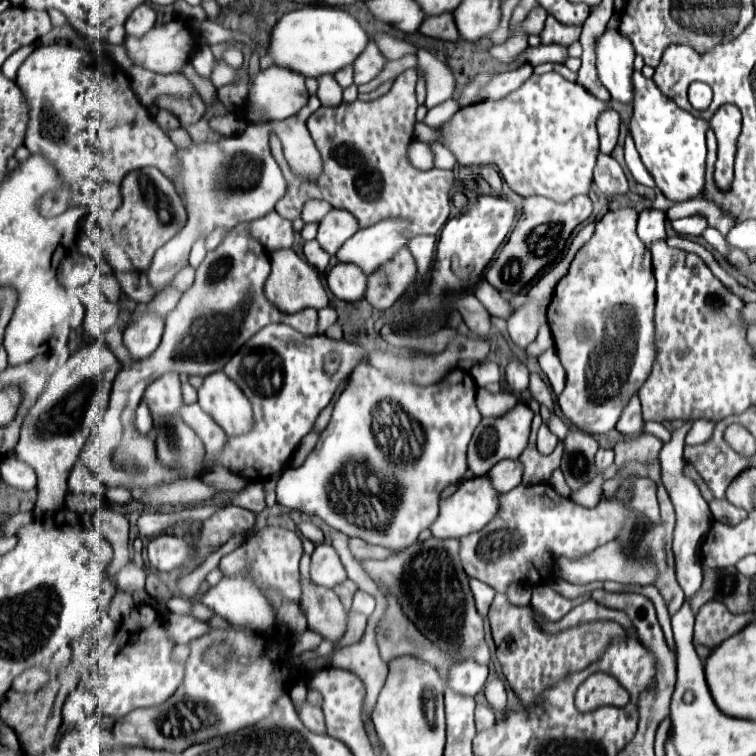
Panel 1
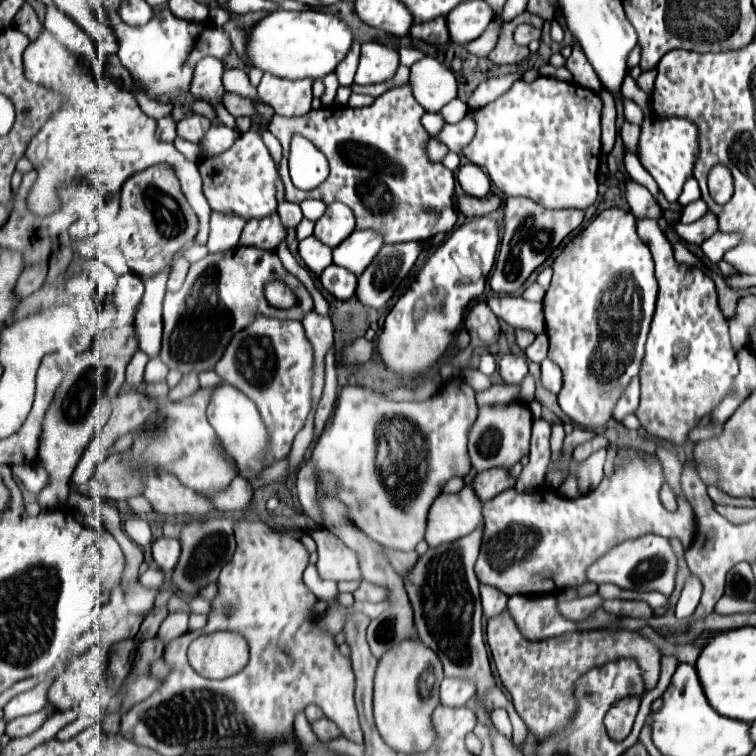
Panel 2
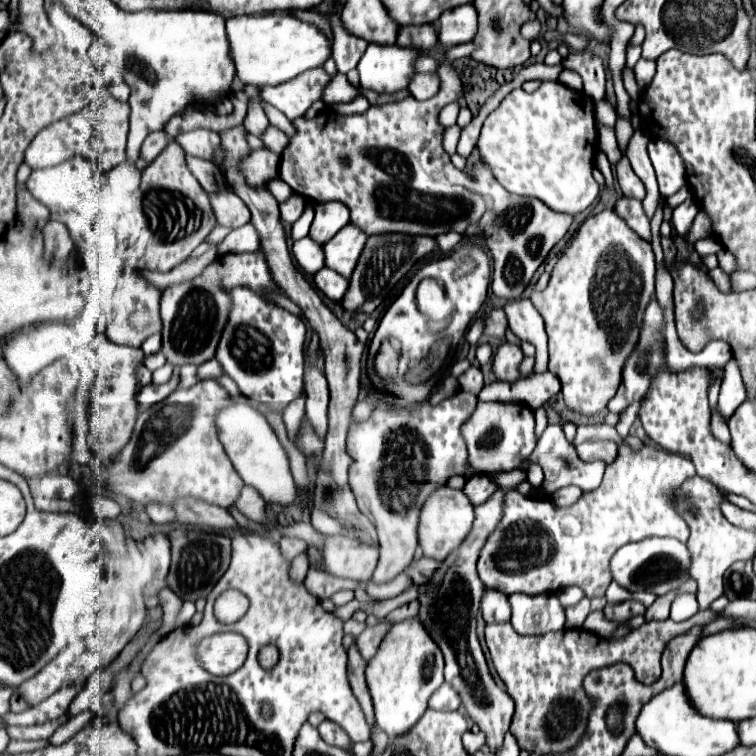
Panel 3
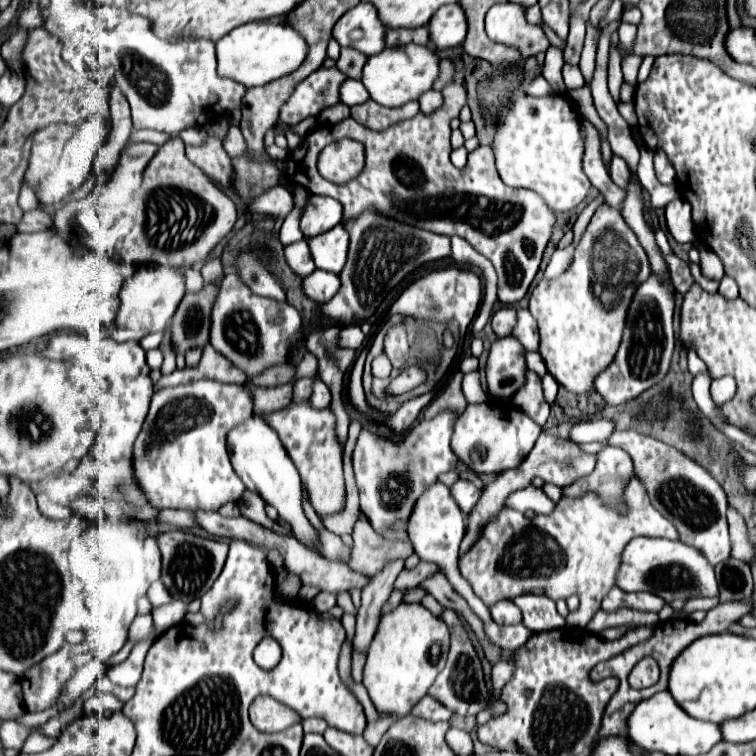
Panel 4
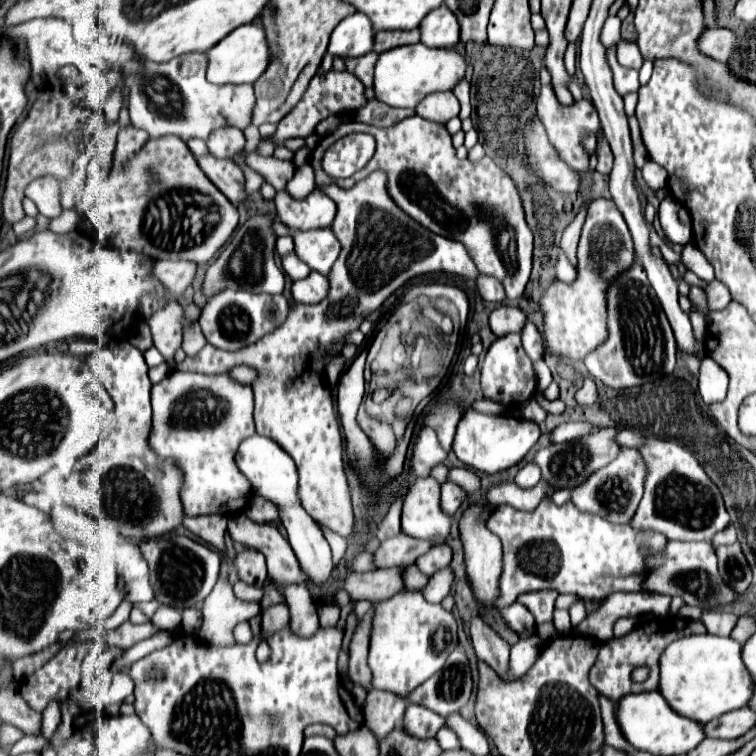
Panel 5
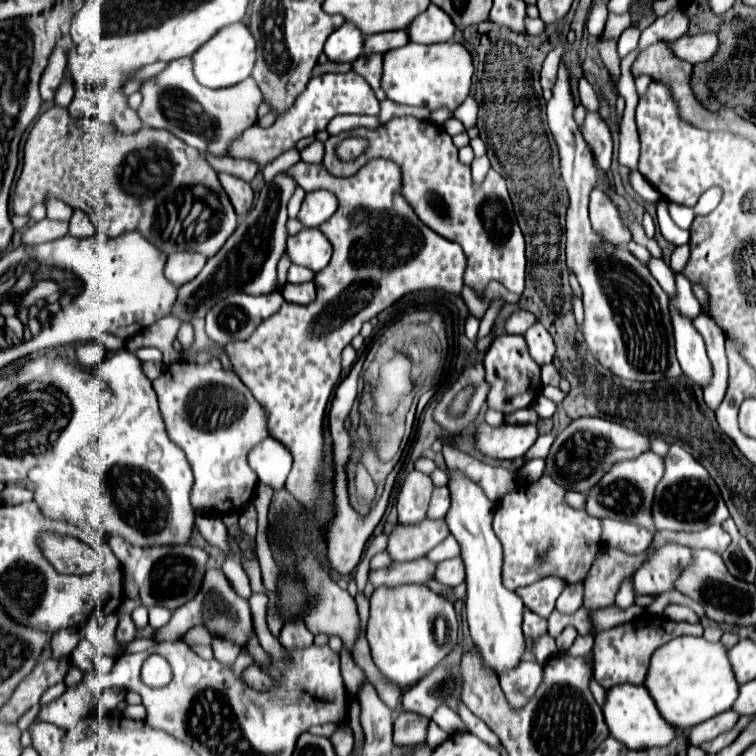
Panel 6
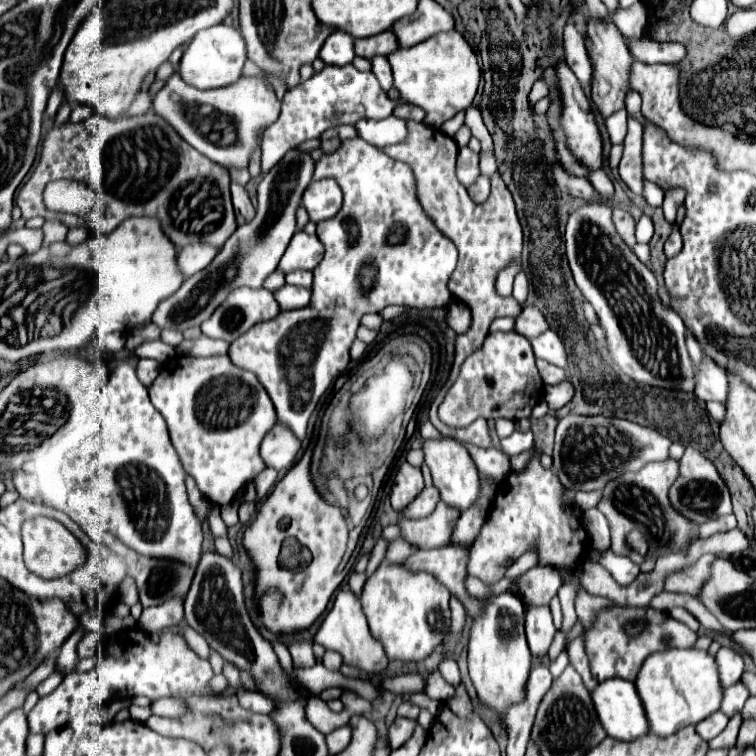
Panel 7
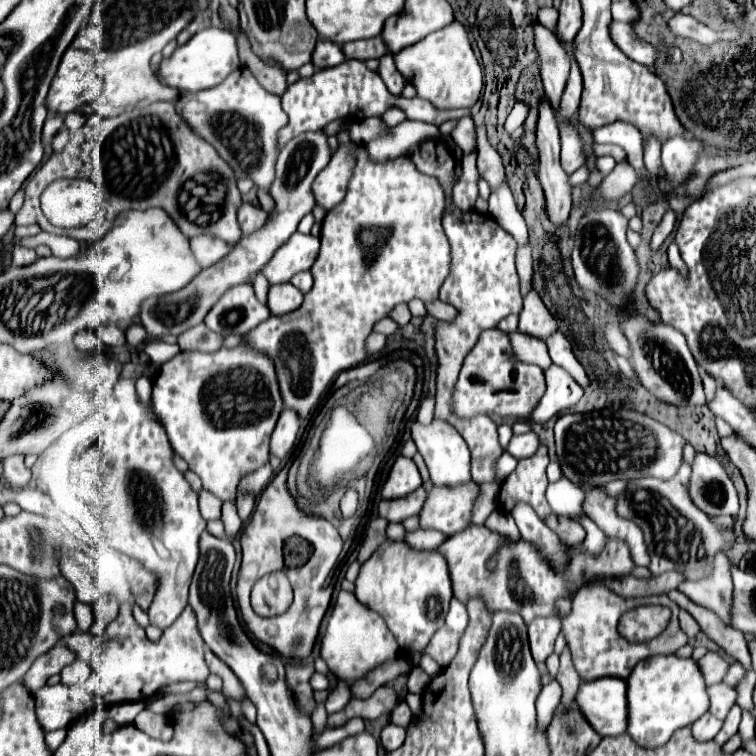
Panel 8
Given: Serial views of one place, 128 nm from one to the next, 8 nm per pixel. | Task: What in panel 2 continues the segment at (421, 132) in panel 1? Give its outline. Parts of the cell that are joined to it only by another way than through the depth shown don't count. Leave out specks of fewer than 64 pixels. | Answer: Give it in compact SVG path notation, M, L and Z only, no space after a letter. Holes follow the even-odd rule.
M464 118L458 124L446 124L434 138L442 144L446 144L452 152L460 154L460 148L472 140L472 132L474 132L474 124L470 118Z

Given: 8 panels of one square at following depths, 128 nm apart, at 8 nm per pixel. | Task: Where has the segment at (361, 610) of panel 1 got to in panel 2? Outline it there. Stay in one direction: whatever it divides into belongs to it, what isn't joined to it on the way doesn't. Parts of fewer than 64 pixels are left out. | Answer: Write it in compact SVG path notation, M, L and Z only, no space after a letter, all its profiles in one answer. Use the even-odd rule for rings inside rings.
M362 580L362 584L354 592L354 598L356 600L362 600L362 602L366 602L366 600L368 602L382 602L382 600L386 600L386 592L384 592L384 588L374 586L374 584L368 584L368 582Z

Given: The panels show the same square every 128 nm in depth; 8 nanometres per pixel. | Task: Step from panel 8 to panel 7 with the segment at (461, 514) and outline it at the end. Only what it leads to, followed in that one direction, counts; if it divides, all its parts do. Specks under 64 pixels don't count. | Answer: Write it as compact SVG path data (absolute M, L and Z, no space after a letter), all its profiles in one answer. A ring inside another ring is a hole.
M444 502L438 504L436 512L428 518L410 520L400 516L398 528L402 540L406 540L410 546L418 550L430 550L430 548L442 548L448 544L448 536L452 534L452 524L456 524L458 516L448 508Z

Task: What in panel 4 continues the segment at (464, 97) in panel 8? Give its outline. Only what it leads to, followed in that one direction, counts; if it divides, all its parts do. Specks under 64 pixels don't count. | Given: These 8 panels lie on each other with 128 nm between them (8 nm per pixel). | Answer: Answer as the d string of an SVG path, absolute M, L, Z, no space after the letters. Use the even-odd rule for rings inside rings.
M404 44L400 48L384 48L382 52L368 56L362 70L362 84L366 86L372 100L382 106L402 106L410 100L418 100L420 92L432 88L438 76L438 56L426 46Z

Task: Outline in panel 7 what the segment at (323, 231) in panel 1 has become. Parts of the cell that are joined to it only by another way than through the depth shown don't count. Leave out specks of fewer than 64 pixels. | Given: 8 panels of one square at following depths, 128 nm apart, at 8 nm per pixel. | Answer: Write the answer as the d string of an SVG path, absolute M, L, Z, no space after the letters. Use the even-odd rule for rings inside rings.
M320 180L320 184L310 184L304 192L302 204L312 222L322 222L338 214L342 208L342 192L334 180Z

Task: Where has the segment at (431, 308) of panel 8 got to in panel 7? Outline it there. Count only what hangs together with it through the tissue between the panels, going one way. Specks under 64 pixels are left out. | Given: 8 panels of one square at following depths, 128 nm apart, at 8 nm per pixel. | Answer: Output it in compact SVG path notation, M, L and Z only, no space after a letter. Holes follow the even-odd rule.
M450 300L448 302L448 324L452 326L452 330L456 330L456 334L466 334L472 326L472 312L468 310L468 306L460 300Z

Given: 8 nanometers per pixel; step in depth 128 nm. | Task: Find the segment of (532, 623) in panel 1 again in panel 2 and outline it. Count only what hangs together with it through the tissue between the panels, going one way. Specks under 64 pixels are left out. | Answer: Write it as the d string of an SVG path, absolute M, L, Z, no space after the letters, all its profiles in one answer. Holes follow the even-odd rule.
M508 610L488 620L486 640L492 650L502 684L508 688L516 712L526 722L528 730L536 738L550 736L552 732L564 728L574 712L572 684L588 668L606 664L616 656L632 656L644 662L644 686L652 690L658 682L661 655L648 640L638 632L628 630L588 630L588 632L568 632L548 640L526 640L516 628L514 618Z

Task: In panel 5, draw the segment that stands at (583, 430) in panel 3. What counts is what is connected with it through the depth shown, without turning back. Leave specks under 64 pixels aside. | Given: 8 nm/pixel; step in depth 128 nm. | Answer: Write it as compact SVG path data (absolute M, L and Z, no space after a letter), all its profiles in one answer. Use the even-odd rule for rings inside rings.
M654 436L644 438L638 448L644 466L646 466L646 482L644 496L632 518L632 524L638 528L652 528L662 532L668 540L694 542L702 540L712 544L714 534L726 528L730 516L724 508L724 500L716 484L708 478L698 460L680 444L670 440L660 440Z

